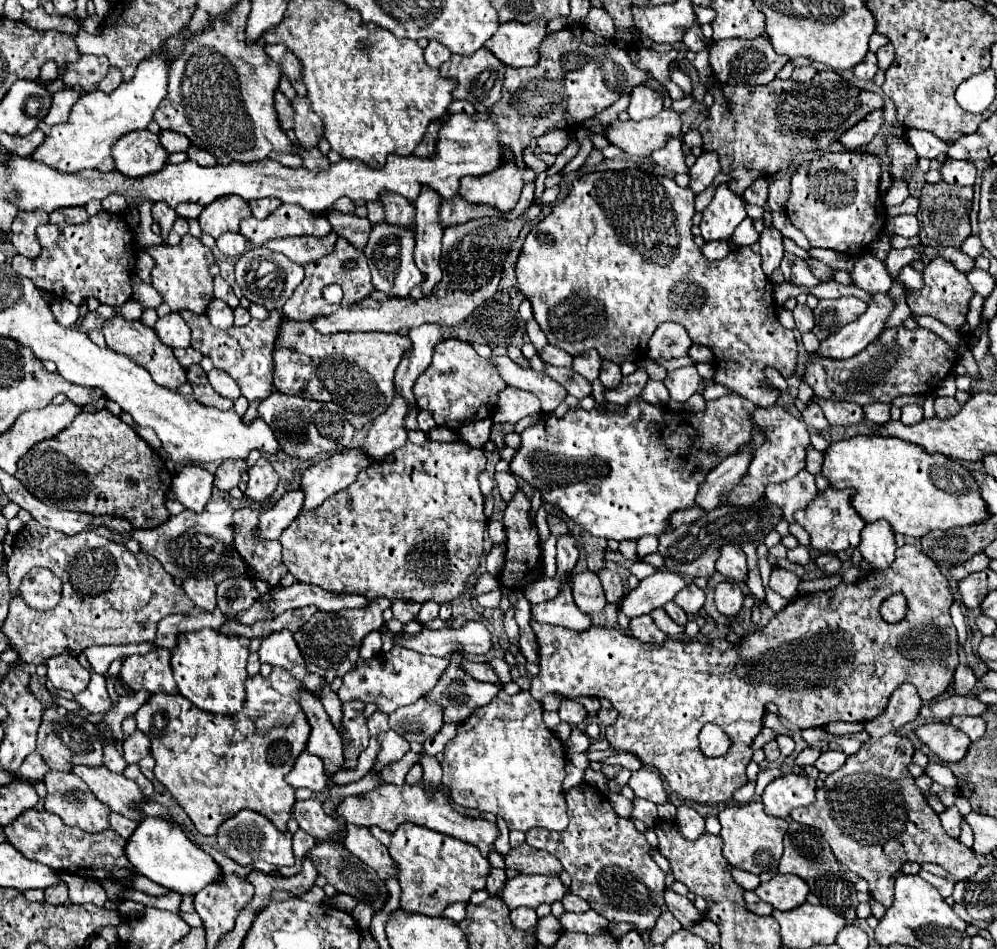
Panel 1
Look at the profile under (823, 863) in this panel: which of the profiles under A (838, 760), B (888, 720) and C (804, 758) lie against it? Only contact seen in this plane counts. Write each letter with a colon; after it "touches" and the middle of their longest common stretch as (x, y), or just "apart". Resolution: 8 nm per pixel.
A: apart
B: touches (827, 844)
C: apart

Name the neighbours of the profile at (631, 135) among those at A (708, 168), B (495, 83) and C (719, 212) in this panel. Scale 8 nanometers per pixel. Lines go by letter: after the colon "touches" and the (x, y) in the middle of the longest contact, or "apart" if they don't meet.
A: apart
B: apart
C: apart

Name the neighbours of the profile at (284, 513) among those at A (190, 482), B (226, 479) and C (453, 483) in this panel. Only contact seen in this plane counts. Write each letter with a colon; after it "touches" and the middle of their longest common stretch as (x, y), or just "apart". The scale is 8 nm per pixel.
A: apart
B: apart
C: touches (290, 524)

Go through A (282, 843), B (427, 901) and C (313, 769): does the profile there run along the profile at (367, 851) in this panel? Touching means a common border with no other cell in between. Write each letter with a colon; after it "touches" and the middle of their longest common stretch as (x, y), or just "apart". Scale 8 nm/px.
A: apart
B: touches (387, 850)
C: apart

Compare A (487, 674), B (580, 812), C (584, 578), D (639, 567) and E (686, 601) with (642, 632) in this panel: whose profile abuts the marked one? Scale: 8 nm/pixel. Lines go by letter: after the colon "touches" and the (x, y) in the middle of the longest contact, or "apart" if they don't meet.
A: apart
B: apart
C: apart
D: apart
E: apart

